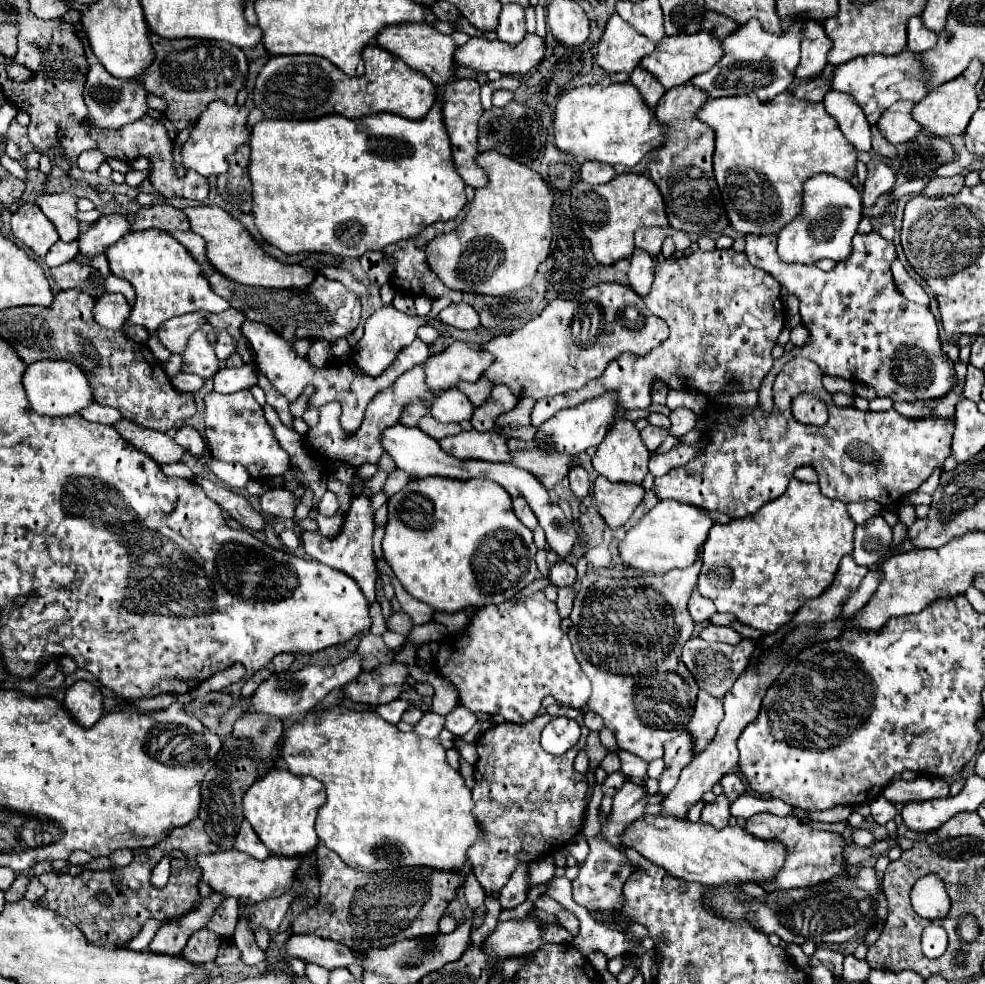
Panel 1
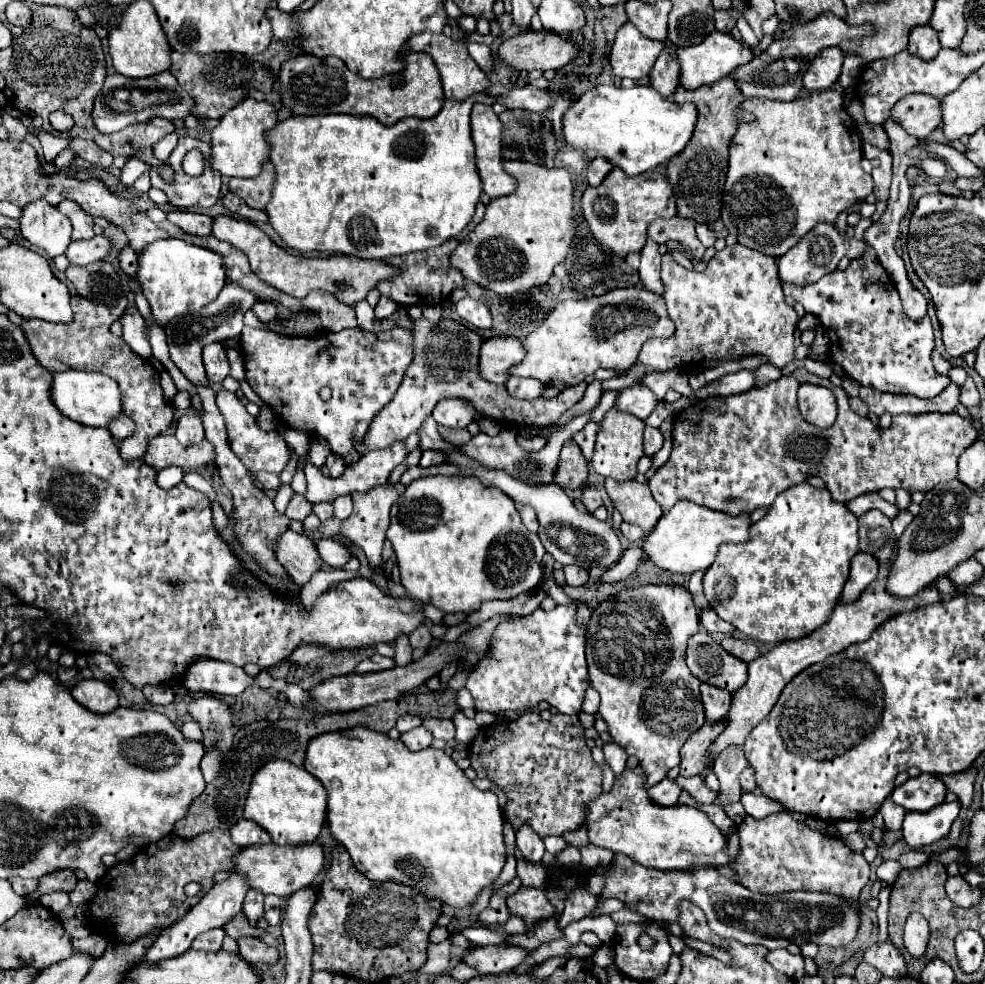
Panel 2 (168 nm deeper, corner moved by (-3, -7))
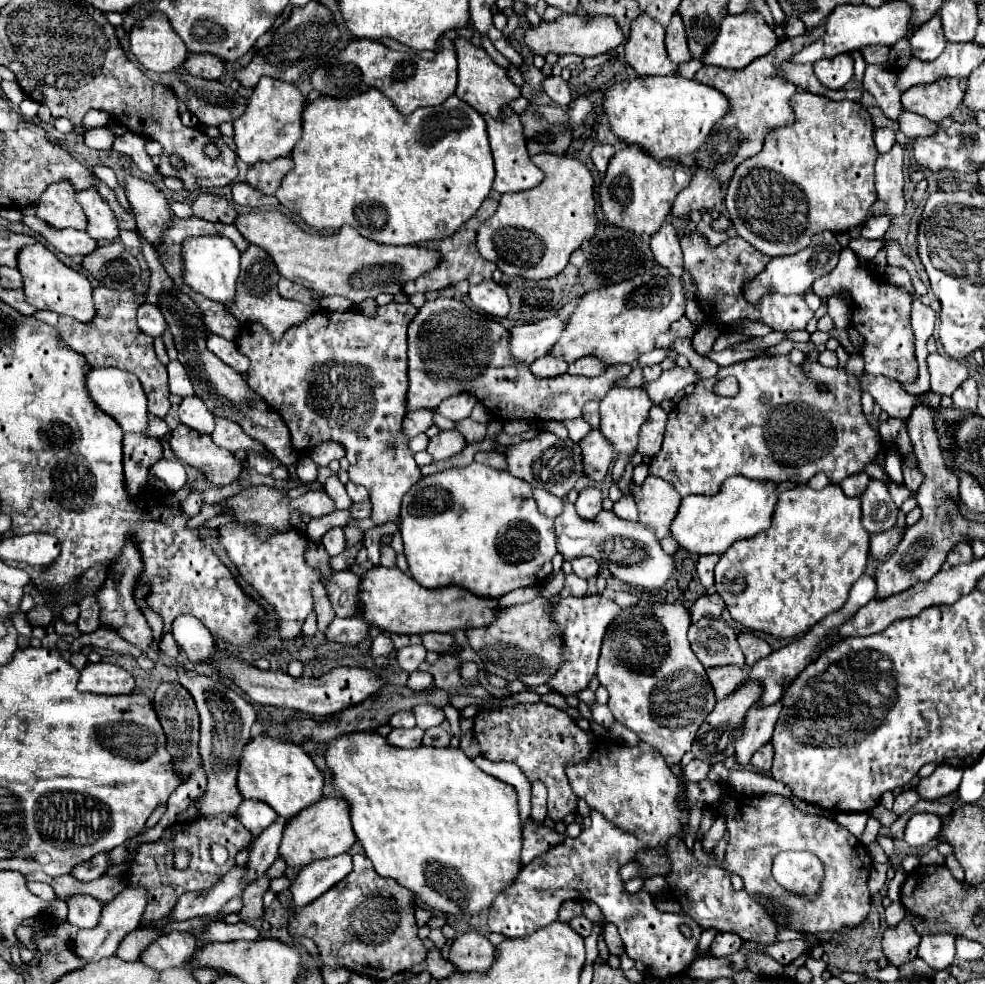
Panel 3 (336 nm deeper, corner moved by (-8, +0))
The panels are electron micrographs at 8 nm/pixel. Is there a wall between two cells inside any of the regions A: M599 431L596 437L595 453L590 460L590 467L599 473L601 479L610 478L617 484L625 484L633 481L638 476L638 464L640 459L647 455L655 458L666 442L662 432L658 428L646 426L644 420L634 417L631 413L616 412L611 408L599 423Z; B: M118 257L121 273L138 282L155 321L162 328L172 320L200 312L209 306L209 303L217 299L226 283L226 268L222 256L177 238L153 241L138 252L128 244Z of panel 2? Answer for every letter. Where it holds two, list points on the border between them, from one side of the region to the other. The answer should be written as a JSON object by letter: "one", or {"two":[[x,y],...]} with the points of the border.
{"A":{"two":[[645,425],[643,429],[643,452],[645,454]]},"B":{"two":[[136,252],[136,278],[138,282]]}}

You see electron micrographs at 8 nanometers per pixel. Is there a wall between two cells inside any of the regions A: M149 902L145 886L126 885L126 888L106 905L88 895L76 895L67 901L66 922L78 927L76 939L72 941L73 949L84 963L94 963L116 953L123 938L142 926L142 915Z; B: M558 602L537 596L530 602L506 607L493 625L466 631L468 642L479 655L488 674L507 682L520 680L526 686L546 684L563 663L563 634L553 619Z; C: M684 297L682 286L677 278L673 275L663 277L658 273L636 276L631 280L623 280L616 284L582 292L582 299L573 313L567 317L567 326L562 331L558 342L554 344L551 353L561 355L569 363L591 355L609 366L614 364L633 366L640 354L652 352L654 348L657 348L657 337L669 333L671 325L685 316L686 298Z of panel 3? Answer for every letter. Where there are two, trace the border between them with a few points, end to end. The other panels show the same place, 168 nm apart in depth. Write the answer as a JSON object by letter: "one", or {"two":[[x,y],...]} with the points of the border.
{"A":{"two":[[103,905],[100,921],[97,925],[78,929]]},"B":"one","C":"one"}

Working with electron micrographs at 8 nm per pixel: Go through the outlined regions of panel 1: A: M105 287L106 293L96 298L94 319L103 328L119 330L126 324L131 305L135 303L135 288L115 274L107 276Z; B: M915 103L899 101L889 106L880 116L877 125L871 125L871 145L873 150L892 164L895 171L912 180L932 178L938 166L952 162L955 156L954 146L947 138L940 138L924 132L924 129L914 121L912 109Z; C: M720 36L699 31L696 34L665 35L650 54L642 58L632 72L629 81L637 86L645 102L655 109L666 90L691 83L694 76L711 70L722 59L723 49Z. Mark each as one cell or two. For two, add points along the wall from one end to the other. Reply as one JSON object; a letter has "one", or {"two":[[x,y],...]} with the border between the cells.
{"A":{"two":[[106,293],[119,292],[131,304]]},"B":{"two":[[877,125],[881,134],[888,141],[895,144],[908,141],[923,132]]},"C":{"two":[[639,65],[653,76],[666,89]]}}

